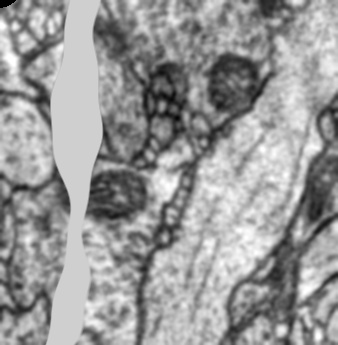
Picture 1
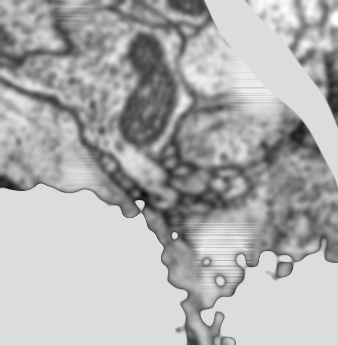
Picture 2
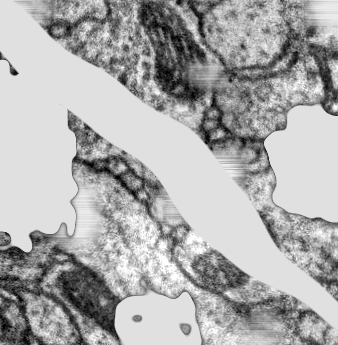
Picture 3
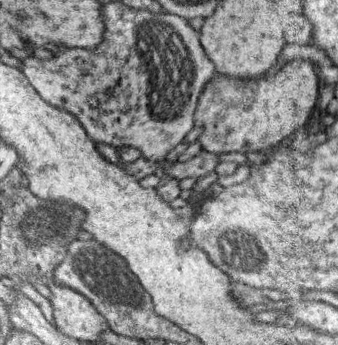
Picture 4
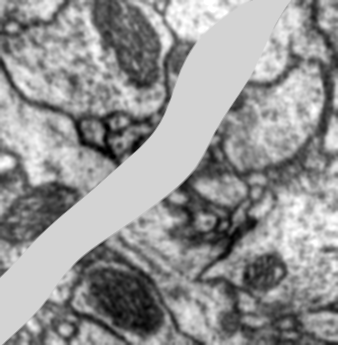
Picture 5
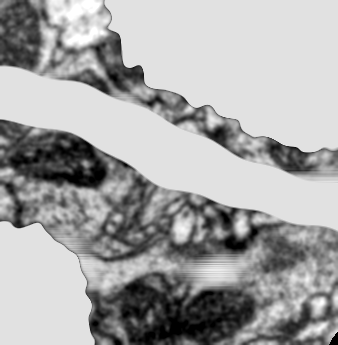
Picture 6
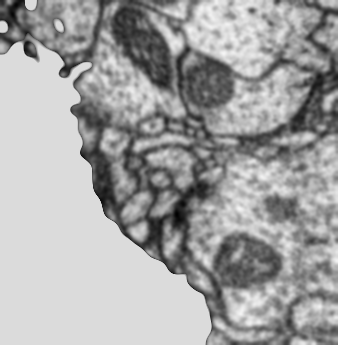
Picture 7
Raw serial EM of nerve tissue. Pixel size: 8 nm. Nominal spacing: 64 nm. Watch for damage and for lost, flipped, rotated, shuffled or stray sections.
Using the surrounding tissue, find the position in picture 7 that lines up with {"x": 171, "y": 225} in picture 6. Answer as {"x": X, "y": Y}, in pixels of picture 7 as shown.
{"x": 145, "y": 190}

